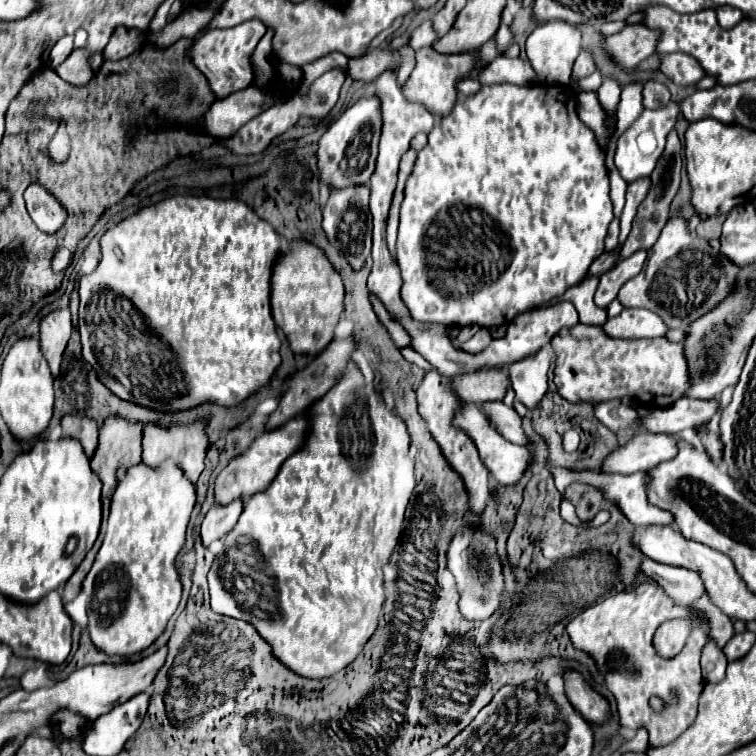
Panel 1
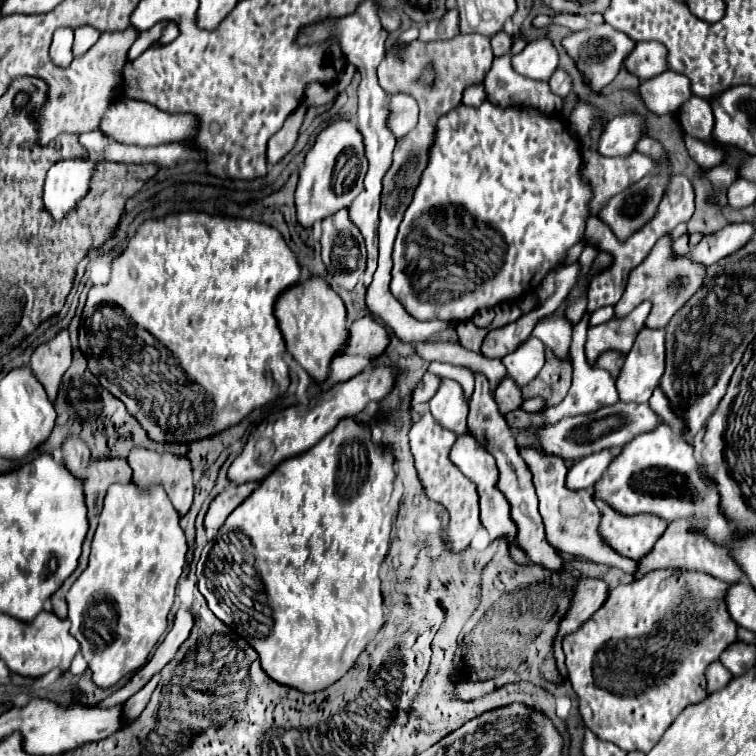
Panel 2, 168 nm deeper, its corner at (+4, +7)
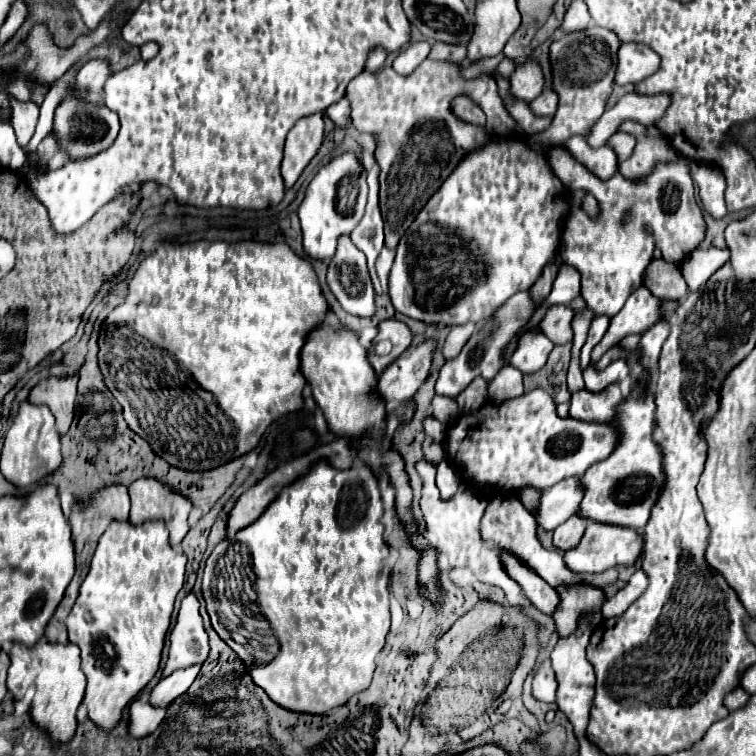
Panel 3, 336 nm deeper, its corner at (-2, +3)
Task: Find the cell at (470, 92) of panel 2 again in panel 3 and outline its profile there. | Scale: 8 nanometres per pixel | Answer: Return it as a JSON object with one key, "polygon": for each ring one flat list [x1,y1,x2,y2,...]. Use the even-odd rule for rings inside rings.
{"polygon":[[459,95,459,97,453,99,453,113,465,123,481,125,481,127,485,125,483,109,477,103,473,103,469,97,465,97,465,95]]}

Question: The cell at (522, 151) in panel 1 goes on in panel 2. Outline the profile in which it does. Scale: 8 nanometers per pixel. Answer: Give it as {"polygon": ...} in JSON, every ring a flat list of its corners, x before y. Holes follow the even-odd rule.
{"polygon":[[485,99,481,107,469,107,469,105,461,103,459,107,449,111,447,115,443,115,435,127,435,141,431,145,427,169,423,171,423,179,419,181,419,185,413,193,411,205,407,207,401,227,399,227,399,235,397,235,395,249,393,249,391,293,419,321,431,321,431,319,467,321,479,309,493,309,495,305,499,305,503,301,515,301,523,293,535,291,535,287,545,279,545,275,551,269,565,265,569,249,585,237,587,219,591,215,589,201,593,195,593,187,583,179,581,165,583,165,583,157,581,157,579,141,571,135,569,125,559,115,543,113,529,105,501,107,501,105,491,103,489,99]]}

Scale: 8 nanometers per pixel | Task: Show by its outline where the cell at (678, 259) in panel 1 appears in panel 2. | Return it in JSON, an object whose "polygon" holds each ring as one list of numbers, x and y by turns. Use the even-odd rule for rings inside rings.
{"polygon":[[667,233,655,243,655,247,645,257,645,261,629,273,625,293,619,299,619,303,615,305,615,317,625,317,641,301,651,301,653,309,651,309,645,325,653,327,653,329,665,329,669,319,701,289,703,273,705,273,705,265,699,265,697,261,691,261,689,255,681,255,681,257,675,255,673,239]]}

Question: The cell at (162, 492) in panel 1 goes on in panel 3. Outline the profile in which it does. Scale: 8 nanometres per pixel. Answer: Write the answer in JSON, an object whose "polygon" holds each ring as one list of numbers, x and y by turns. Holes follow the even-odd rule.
{"polygon":[[113,521,101,535,91,559,91,569,79,589,79,597,69,617,65,619,69,641,81,649,81,671,87,677,87,717,91,721,101,721,101,725,97,725,101,731,113,731,117,727,123,717,123,709,147,687,147,683,159,671,173,603,183,587,185,563,187,557,183,551,171,549,169,533,163,521,147,521,141,525]]}

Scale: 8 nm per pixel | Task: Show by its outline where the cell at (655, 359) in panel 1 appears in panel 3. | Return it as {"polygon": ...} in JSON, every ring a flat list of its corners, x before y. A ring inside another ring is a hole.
{"polygon":[[551,305,545,313,545,317,539,323,539,329,555,343,563,345,573,339,573,329,571,329,571,319,573,311,569,305]]}

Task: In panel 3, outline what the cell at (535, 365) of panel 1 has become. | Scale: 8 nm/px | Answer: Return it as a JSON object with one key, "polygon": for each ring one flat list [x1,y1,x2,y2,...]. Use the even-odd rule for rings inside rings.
{"polygon":[[531,327,519,339,513,355,509,357,509,363,521,373,535,373,545,365,551,349,553,343,545,337,545,333,541,333,541,329]]}

